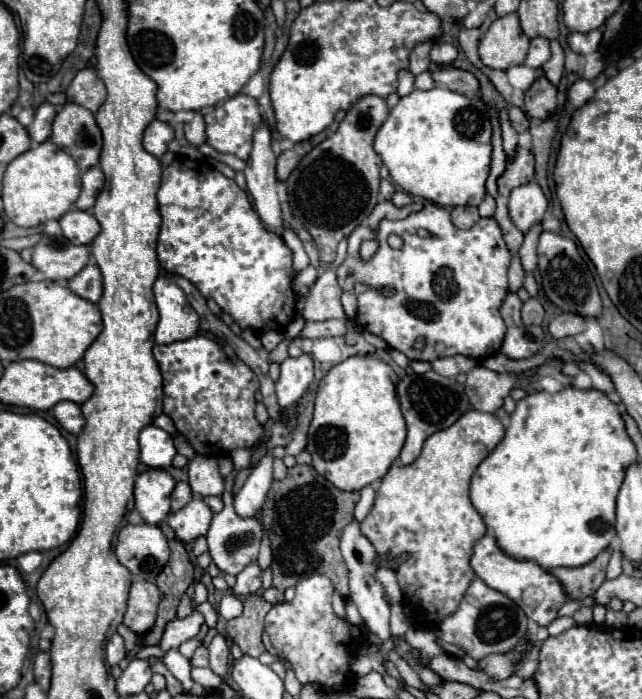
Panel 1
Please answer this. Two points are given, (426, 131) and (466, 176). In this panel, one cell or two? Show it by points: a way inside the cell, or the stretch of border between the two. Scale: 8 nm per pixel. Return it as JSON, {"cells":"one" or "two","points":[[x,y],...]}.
{"cells":"one","points":[[455,173]]}

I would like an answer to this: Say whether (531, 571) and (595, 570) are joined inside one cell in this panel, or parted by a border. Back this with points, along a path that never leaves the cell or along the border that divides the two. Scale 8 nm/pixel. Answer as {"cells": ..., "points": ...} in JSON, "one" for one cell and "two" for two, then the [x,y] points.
{"cells":"two","points":[[549,570],[549,573],[552,573],[559,579],[564,592],[572,600]]}

